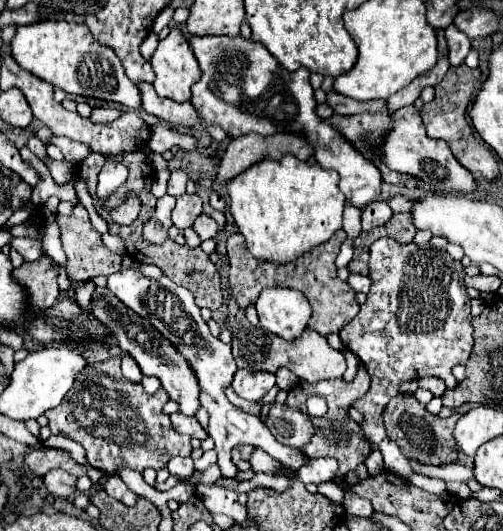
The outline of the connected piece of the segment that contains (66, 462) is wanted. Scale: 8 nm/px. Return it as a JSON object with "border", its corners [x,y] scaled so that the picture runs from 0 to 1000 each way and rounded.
{"border":[[[76,846],[76,849],[60,849],[52,857],[52,876],[80,898],[87,898],[99,883],[127,883],[151,898],[159,895],[175,895],[183,902],[183,910],[199,906],[211,891],[203,883],[187,883],[179,876],[159,876],[151,872],[135,849],[127,846]]]}

